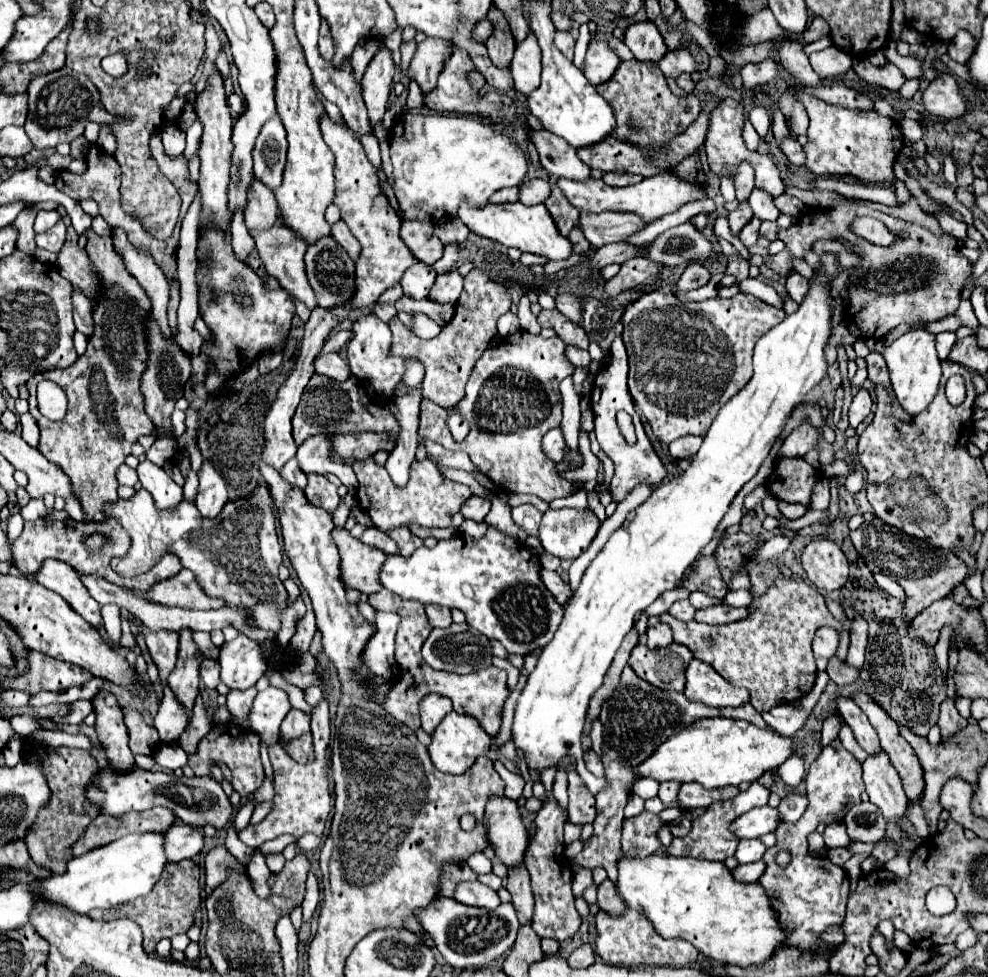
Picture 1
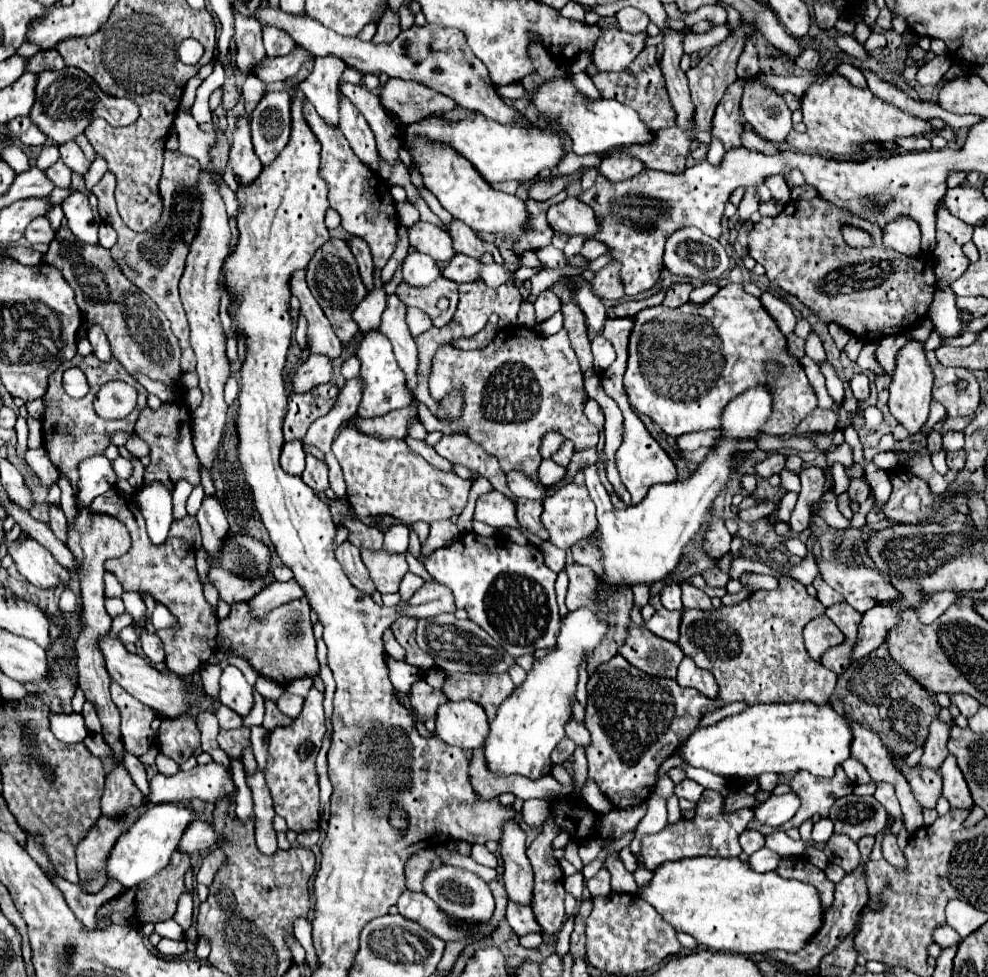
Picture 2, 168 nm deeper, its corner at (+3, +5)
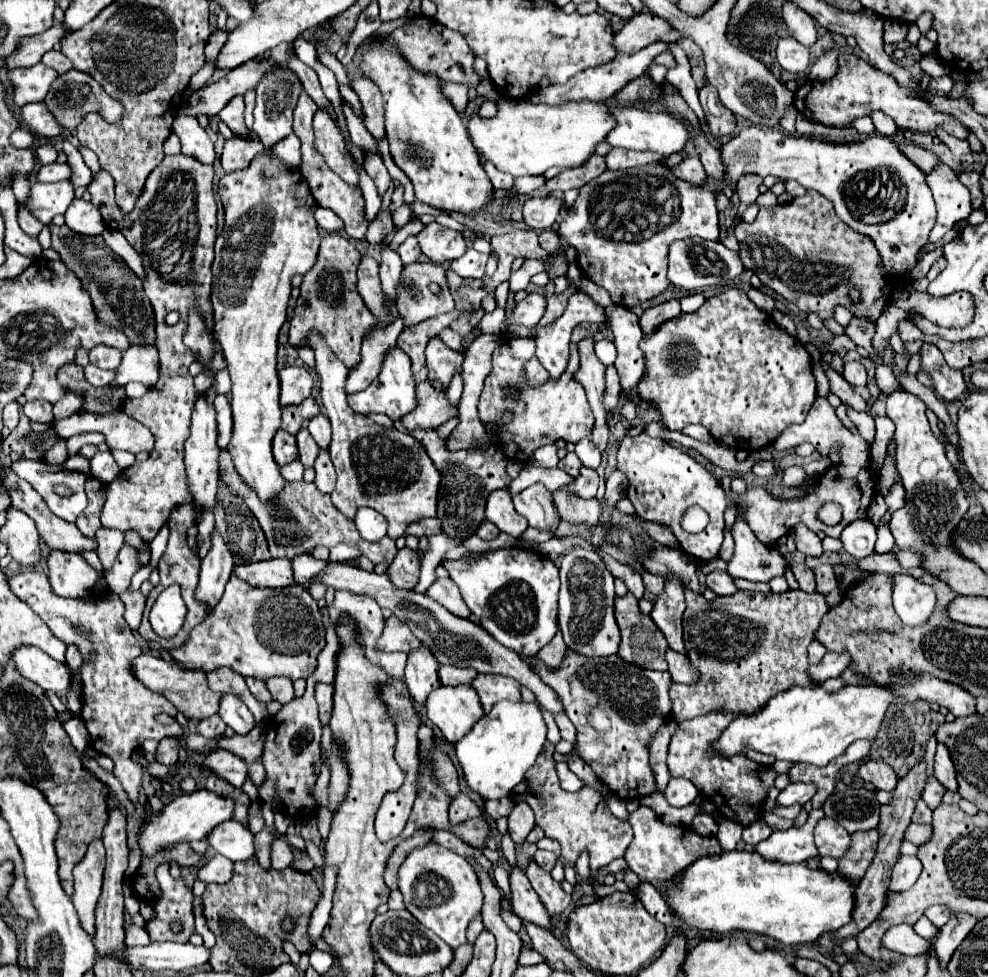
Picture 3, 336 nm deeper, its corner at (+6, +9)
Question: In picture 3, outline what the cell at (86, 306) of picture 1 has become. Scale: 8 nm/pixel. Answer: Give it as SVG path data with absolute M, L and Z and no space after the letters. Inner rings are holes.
M95 345L89 351L89 363L99 367L99 369L117 369L117 365L121 363L123 351L113 349L109 345Z

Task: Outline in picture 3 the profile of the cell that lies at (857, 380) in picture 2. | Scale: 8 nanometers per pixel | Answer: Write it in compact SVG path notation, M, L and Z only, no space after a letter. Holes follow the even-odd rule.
M845 363L843 377L853 385L853 387L865 387L867 385L867 371L861 363Z

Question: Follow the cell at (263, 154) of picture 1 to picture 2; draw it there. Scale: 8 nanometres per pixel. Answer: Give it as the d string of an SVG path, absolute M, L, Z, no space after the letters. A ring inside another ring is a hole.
M266 91L252 115L252 143L262 165L270 165L272 159L286 147L290 137L292 95L290 91Z

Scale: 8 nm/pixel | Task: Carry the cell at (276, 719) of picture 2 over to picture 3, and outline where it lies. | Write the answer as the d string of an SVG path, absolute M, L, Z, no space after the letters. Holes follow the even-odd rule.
M245 677L245 681L247 681L249 691L251 691L251 693L253 693L259 701L263 701L263 703L271 703L271 701L273 701L271 693L267 691L267 687L265 687L265 683L263 683L261 679L255 679L255 677Z

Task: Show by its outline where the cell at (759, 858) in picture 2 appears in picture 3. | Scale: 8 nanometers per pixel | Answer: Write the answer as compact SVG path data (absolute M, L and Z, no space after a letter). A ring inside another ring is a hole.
M813 809L803 827L775 831L769 835L769 839L757 843L755 851L765 861L777 863L801 863L809 857L817 857L817 849L813 845L813 829L819 819L823 819L823 811Z

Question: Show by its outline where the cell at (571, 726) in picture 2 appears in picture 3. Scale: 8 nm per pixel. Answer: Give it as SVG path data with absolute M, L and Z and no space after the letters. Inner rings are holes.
M327 561L325 569L319 571L309 581L309 587L313 583L323 583L325 587L345 589L349 593L359 593L359 595L373 597L381 607L391 609L395 613L395 617L405 621L409 625L409 629L413 631L413 635L437 657L439 663L455 665L455 667L471 667L477 673L499 673L499 675L513 677L521 685L525 685L527 689L531 689L535 693L537 701L541 703L541 707L545 711L549 711L553 715L565 713L557 693L553 693L553 689L549 689L549 685L545 685L541 681L541 677L537 677L537 673L533 673L533 669L529 665L525 665L525 661L515 651L511 651L511 649L503 647L499 641L495 641L481 625L473 623L471 619L463 619L463 617L457 617L457 615L449 613L443 605L435 603L427 595L405 591L405 589L395 589L385 573L383 575L379 575L375 571L367 573L367 571L361 571L361 569L357 569L357 567L349 565L349 563Z

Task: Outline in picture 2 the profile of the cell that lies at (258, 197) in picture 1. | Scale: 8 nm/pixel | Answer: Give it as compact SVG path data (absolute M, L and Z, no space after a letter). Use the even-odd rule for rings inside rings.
M238 117L236 129L232 133L230 165L232 165L234 173L240 177L240 183L254 181L260 175L262 163L254 153L252 139L250 139L250 123L246 117Z

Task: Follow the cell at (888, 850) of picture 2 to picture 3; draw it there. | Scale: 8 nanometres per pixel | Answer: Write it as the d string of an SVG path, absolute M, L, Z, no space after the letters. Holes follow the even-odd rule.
M901 855L897 857L897 865L893 865L893 873L891 873L891 891L905 891L909 889L917 877L921 873L921 863L917 857L907 857Z

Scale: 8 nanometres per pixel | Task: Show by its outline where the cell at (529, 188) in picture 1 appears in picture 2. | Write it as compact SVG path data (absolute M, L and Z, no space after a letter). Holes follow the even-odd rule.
M584 169L574 171L570 177L552 177L552 179L544 179L544 181L536 181L530 185L530 199L536 201L548 201L554 195L558 195L560 191L568 189L572 183L576 183L582 177Z

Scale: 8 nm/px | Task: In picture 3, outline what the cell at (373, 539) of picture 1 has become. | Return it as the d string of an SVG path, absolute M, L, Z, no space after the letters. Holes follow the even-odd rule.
M223 449L221 451L221 457L219 457L219 467L221 467L221 475L223 475L223 481L239 495L243 497L243 501L247 503L247 507L253 511L253 515L259 519L265 535L267 535L267 543L269 543L269 551L273 557L295 557L295 555L301 555L301 553L309 553L313 547L317 545L325 545L325 547L335 547L337 543L345 543L349 547L355 547L361 551L361 555L365 555L367 559L371 559L373 563L381 563L383 559L389 559L393 561L395 553L397 553L397 547L395 547L395 541L391 541L389 537L377 541L377 543L371 543L371 541L365 541L357 527L355 527L355 521L349 521L347 517L341 517L341 513L337 513L337 509L333 509L333 503L331 503L331 495L327 493L321 493L315 485L311 483L305 483L305 481L299 481L299 483L287 483L285 485L285 491L275 499L275 501L269 501L267 503L261 503L257 499L257 495L241 481L241 477L237 475L233 463L231 463L231 455Z

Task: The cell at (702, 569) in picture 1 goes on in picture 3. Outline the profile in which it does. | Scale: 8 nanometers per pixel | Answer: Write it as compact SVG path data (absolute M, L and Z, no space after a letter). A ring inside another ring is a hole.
M711 571L707 575L707 587L711 591L715 591L717 595L733 595L733 593L737 593L733 577L729 577L727 571Z

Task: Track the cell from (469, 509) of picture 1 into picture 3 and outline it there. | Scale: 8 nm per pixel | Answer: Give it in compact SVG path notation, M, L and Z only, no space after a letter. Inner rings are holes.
M497 489L489 495L489 501L485 505L485 517L493 525L497 525L501 533L507 533L511 537L519 537L527 529L527 521L515 511L507 489Z

